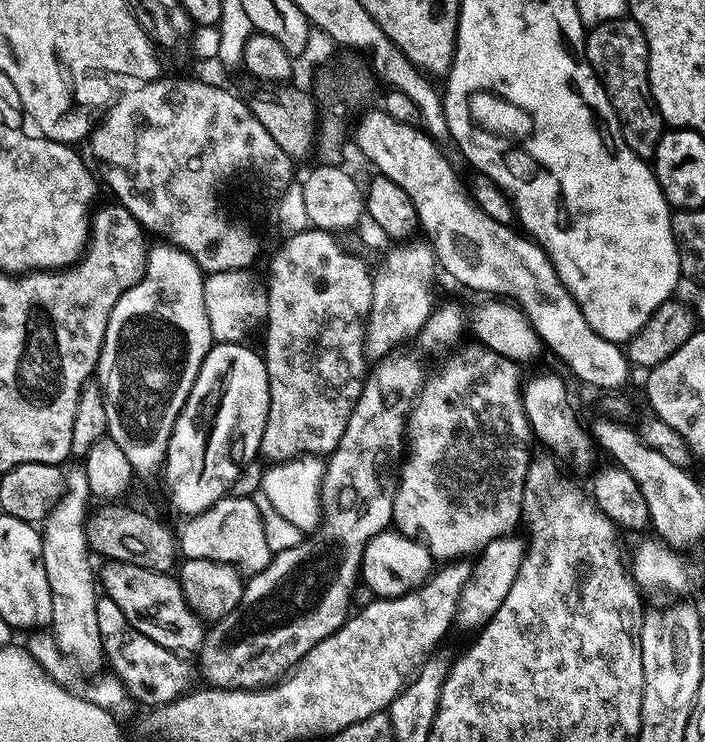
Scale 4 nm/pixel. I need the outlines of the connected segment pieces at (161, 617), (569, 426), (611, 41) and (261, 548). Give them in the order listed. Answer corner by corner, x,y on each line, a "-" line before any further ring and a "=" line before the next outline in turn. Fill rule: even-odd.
109,560
103,566
105,568
101,572
99,569
98,572
99,587
103,595
114,598
118,610
126,614
134,630
142,630
146,638
154,638
158,646
166,646
177,654
192,651
195,653
205,643
205,625
200,617
195,616
190,610
180,589
179,579
175,575
155,572
146,566
138,566
122,560
=
540,376
529,385
523,387
522,399
524,412
528,416
528,423
532,427
533,435
537,441
546,444
557,459
568,456
573,468
584,474
590,471
596,462
597,445
593,440
591,431
584,426
567,386
558,376
=
631,18
607,20
595,25
587,33
582,52
604,84
606,94
616,111
616,117
620,119
620,129
626,138
626,146
630,146
630,150
634,150
634,154
638,154
646,161
651,161
658,150
658,142
664,137
666,125
650,90
648,43
644,37
644,31
640,29
638,22
=
231,494
211,504
205,512
187,517
184,529
178,532
178,552
189,560
213,560
219,564
228,564
244,574
262,571
273,556
266,546
265,531
258,507
251,498
234,497

